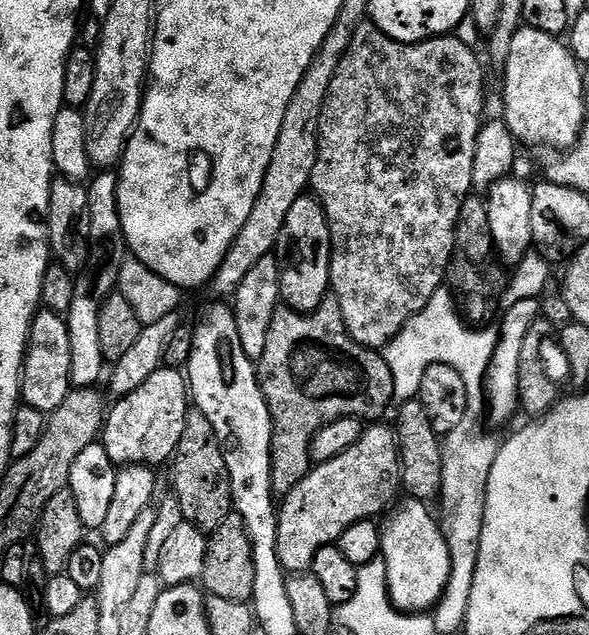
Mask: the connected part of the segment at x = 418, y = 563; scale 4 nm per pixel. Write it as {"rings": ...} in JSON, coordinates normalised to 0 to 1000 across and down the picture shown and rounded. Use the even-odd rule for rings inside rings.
{"rings":[[[693,784],[688,789],[649,825],[645,876],[654,885],[657,932],[667,954],[676,962],[716,967],[732,962],[747,943],[733,926],[733,906],[750,910],[761,898],[744,883],[733,883],[730,872],[745,863],[749,854],[752,858],[754,850],[740,835],[740,825],[725,803],[728,798],[715,787]]]}

